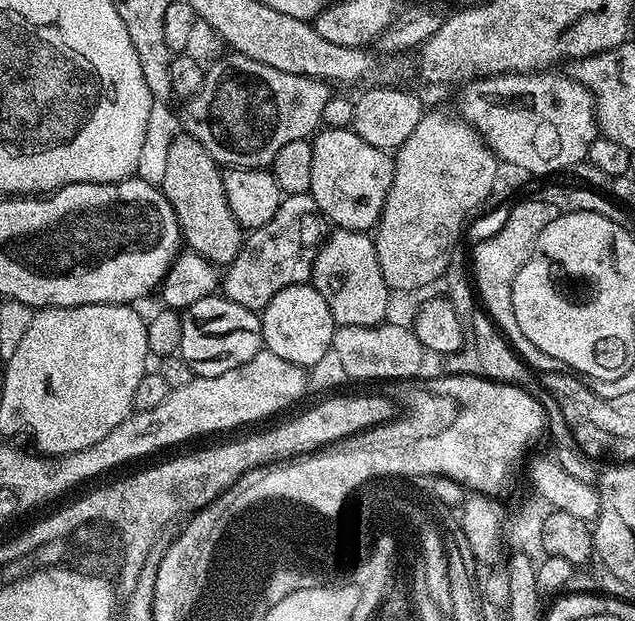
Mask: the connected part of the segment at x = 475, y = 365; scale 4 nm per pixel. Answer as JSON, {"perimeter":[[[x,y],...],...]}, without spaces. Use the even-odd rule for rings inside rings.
{"perimeter":[[[456,246],[450,255],[449,266],[446,267],[444,284],[447,284],[447,299],[456,306],[456,310],[461,314],[463,321],[468,322],[468,328],[472,337],[472,344],[464,346],[460,351],[449,353],[443,357],[441,371],[447,374],[464,374],[478,377],[484,377],[486,380],[500,381],[502,384],[520,385],[528,388],[536,376],[533,369],[525,360],[514,350],[513,345],[507,340],[507,337],[497,328],[493,319],[478,312],[474,316],[474,310],[478,307],[476,294],[470,279],[468,269],[468,256],[462,250],[462,247]]]}

